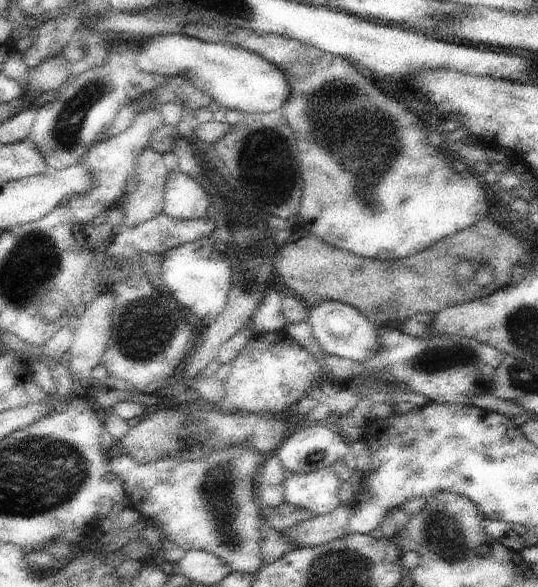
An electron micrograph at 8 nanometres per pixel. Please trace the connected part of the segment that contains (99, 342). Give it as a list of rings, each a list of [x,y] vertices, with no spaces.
[[[111,291],[101,292],[96,298],[85,305],[84,313],[78,317],[79,324],[74,333],[74,340],[71,342],[67,359],[69,360],[68,368],[72,378],[81,381],[83,385],[87,383],[96,383],[93,378],[95,367],[101,364],[104,353],[107,351],[108,343],[112,334],[112,311],[114,308],[114,299]]]

